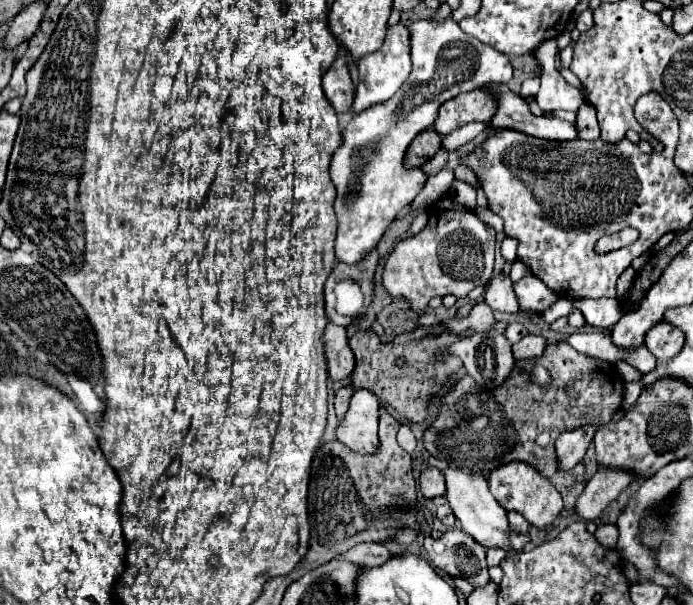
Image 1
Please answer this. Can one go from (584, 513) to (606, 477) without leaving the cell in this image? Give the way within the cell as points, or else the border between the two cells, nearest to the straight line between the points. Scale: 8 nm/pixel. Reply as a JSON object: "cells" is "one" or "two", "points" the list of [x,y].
{"cells":"one","points":[[589,495]]}

